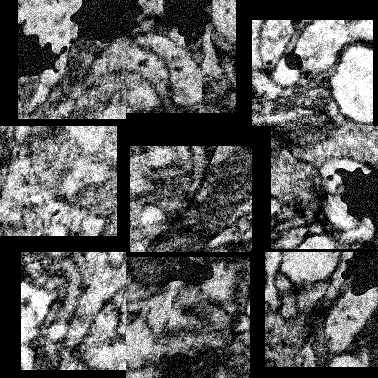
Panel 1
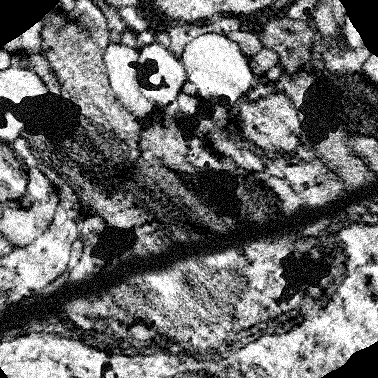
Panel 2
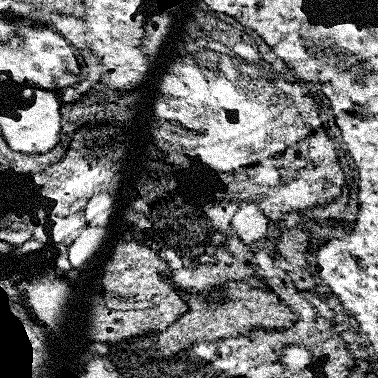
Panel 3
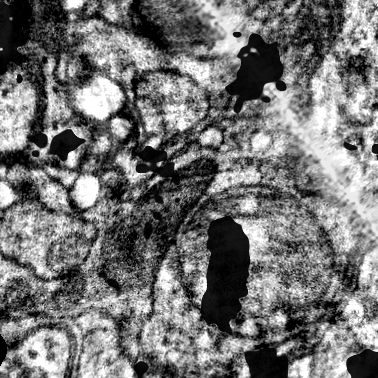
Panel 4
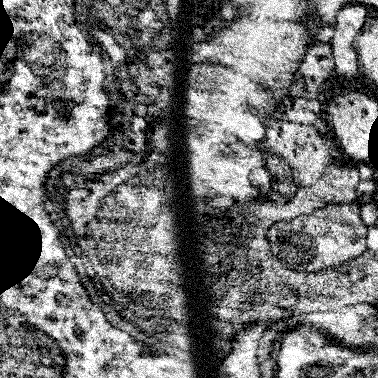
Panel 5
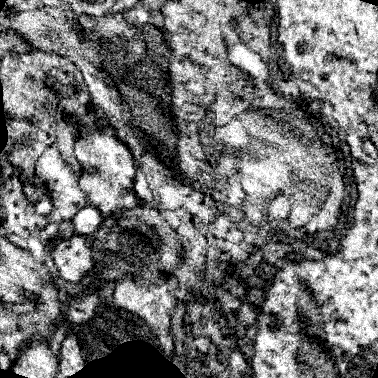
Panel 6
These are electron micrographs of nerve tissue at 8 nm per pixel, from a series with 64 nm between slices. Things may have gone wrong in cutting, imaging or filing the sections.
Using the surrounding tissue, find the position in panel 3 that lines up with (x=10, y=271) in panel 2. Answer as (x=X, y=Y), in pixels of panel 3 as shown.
(x=109, y=3)

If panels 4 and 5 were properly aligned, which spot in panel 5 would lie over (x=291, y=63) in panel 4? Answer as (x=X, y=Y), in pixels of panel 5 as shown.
(x=110, y=50)

